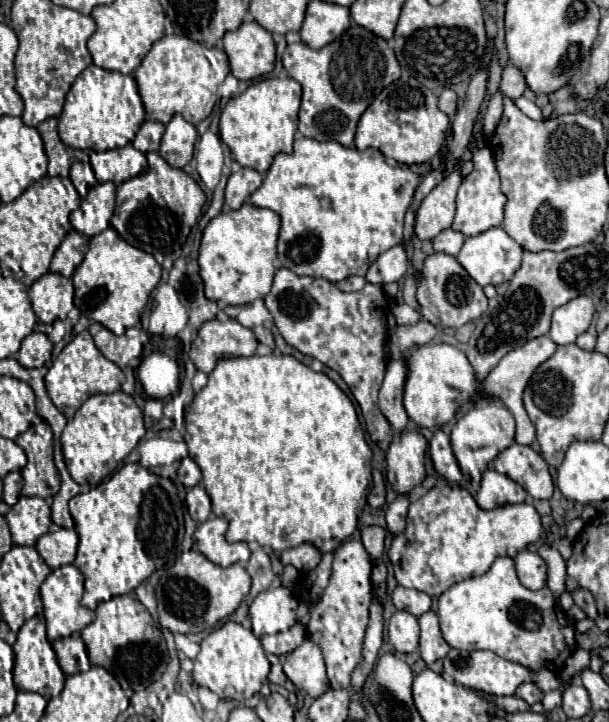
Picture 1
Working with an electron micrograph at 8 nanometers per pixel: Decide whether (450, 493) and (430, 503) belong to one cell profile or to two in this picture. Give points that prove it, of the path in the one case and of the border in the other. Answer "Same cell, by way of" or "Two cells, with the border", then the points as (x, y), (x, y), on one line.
Same cell, by way of (432, 498)

